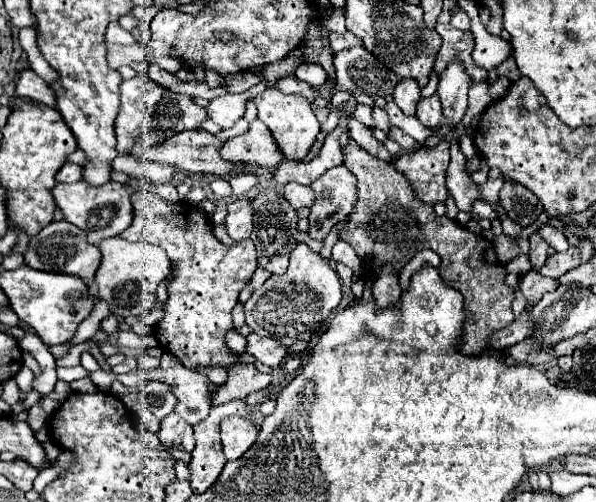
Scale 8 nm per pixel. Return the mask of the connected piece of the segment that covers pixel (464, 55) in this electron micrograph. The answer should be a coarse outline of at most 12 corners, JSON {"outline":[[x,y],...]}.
{"outline":[[451,24],[435,28],[443,46],[435,60],[435,74],[453,58],[469,70],[471,84],[487,80],[471,58],[473,34]]}

